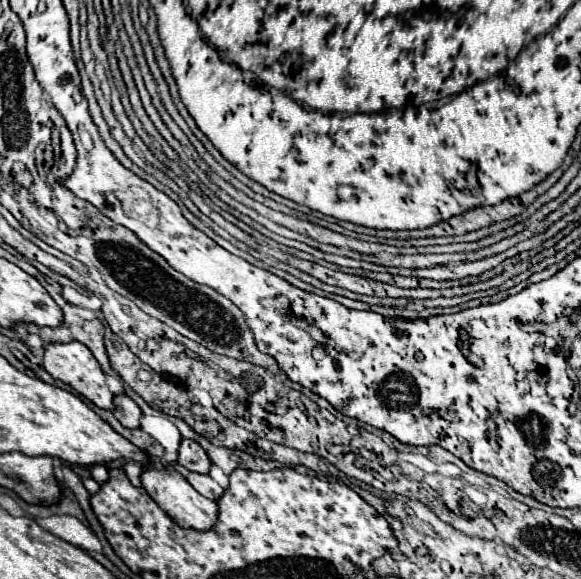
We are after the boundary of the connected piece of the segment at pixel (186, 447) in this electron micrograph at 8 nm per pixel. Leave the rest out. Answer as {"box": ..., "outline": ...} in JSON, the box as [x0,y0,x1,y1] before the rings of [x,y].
{"box":[177,440,211,474],"outline":[[[181,440],[177,462],[183,468],[187,468],[191,472],[199,472],[199,474],[207,474],[209,466],[211,466],[211,462],[207,458],[207,452],[195,440]]]}

